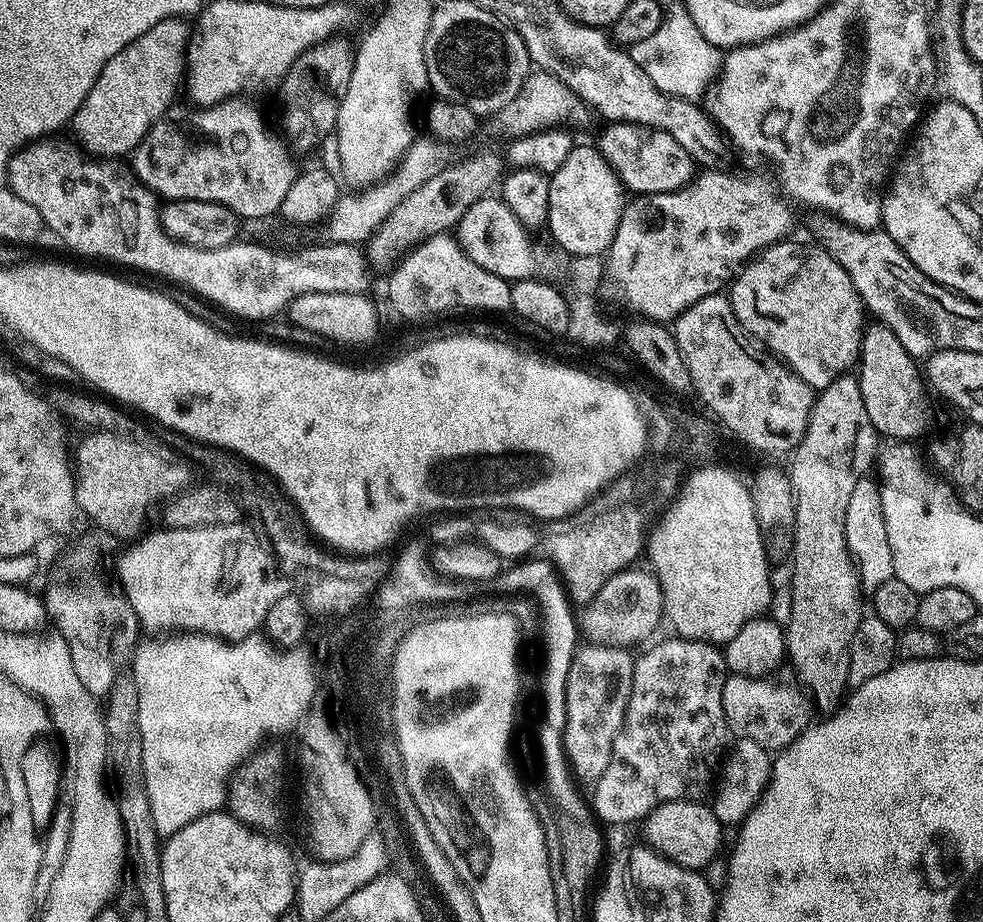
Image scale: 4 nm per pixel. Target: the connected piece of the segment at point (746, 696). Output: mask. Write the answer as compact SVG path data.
M729 675L722 686L722 710L733 737L750 739L769 750L783 750L809 727L810 708L807 703L800 704L794 693L768 683L772 682L764 678Z

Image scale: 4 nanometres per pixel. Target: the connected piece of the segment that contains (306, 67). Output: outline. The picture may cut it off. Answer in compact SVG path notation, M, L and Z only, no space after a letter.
M325 42L304 52L288 67L288 72L279 81L280 104L284 109L280 112L280 120L284 123L284 136L300 152L308 152L323 136L331 137L336 131L336 119L340 109L340 100L344 97L346 86L352 73L353 51L344 44Z

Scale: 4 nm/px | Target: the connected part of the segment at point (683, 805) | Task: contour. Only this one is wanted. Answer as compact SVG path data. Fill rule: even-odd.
M675 800L660 804L643 821L642 827L648 844L660 855L682 865L683 868L704 870L704 867L719 854L720 847L724 844L725 829L713 809L700 800Z

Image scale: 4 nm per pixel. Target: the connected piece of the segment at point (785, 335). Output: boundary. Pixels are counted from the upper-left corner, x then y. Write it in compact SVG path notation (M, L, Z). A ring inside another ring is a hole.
M788 243L771 244L736 273L730 284L732 313L736 316L736 324L757 345L765 344L772 351L769 353L787 364L796 377L806 382L809 388L819 390L830 386L830 382L845 375L851 369L848 367L859 361L866 309L854 290L854 282L850 282L850 274L846 274L823 247Z

